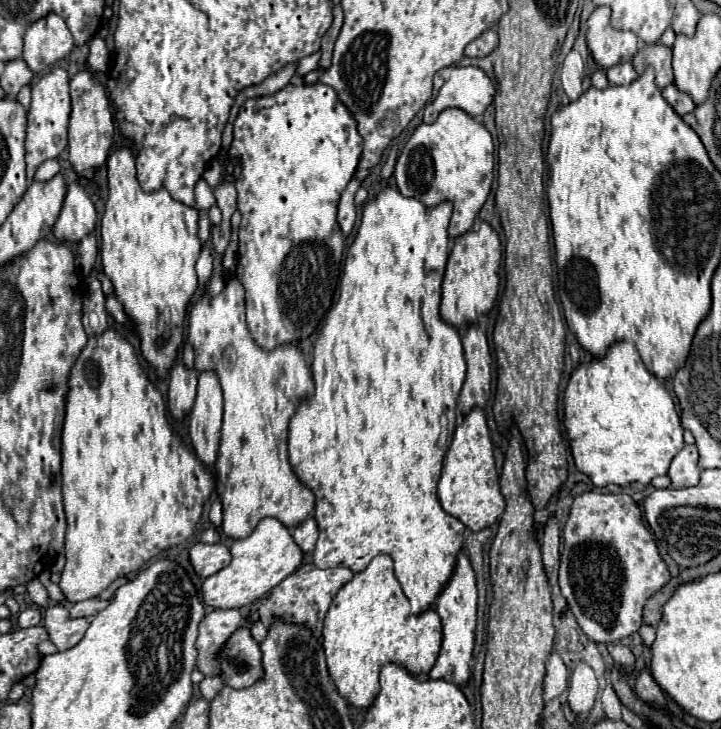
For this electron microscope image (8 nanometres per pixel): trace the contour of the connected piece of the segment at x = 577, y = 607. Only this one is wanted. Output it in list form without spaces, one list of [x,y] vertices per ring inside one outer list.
[[[626,493],[578,495],[562,537],[560,589],[580,629],[596,643],[616,643],[636,633],[644,603],[670,581],[670,573],[634,499]]]

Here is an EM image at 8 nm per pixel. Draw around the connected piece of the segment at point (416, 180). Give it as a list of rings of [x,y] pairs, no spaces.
[[[444,109],[438,119],[430,125],[422,123],[414,135],[408,139],[408,143],[404,145],[398,163],[396,163],[396,185],[400,189],[400,193],[404,193],[406,197],[416,197],[422,203],[426,203],[428,207],[438,205],[440,201],[452,201],[454,203],[454,213],[452,213],[452,221],[450,221],[450,237],[458,237],[462,233],[466,233],[478,211],[482,209],[482,205],[486,203],[490,189],[492,189],[492,179],[494,179],[494,141],[490,131],[484,127],[482,121],[478,121],[476,117],[470,117],[466,111],[462,109]]]

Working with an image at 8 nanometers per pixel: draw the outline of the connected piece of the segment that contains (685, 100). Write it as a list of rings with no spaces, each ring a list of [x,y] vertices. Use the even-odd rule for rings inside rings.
[[[674,83],[668,85],[668,87],[664,87],[664,89],[662,89],[662,95],[664,95],[664,99],[672,105],[672,109],[674,109],[678,115],[686,115],[686,113],[690,113],[690,111],[696,107],[696,103],[692,101],[692,97],[690,97],[688,93],[680,91]]]

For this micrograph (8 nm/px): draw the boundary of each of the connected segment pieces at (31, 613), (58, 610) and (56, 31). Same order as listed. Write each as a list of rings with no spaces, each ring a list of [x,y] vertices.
[[[24,609],[18,617],[20,627],[34,627],[42,623],[42,613],[38,609]]]
[[[62,605],[46,607],[44,627],[48,629],[50,641],[58,647],[58,651],[66,651],[66,649],[74,647],[84,637],[88,625],[90,623],[82,617],[80,619],[70,619],[68,609],[62,607]]]
[[[50,13],[28,27],[24,35],[22,59],[36,77],[40,75],[40,71],[66,57],[72,51],[72,47],[72,33],[66,27],[64,19]]]

